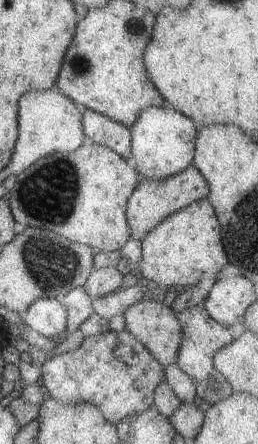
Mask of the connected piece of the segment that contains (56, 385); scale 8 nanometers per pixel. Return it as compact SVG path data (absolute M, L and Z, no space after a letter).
M127 330L107 331L95 336L84 336L78 348L53 355L41 366L41 384L47 394L62 405L84 402L96 406L105 420L116 424L122 418L141 414L154 404L155 387L164 381L164 367L151 356L151 353Z

